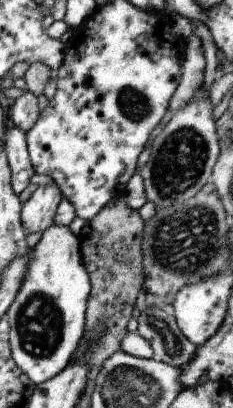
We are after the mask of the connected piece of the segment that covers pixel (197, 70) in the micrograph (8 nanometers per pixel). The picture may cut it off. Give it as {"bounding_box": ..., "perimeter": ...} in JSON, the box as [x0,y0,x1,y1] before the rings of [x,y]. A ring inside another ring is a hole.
{"bounding_box":[170,36,205,115],"perimeter":[[[199,36],[187,38],[186,58],[184,61],[184,76],[180,86],[170,103],[170,115],[179,113],[184,107],[196,98],[205,80],[205,50],[203,50],[203,40]]]}

